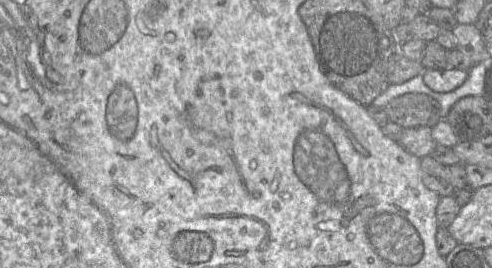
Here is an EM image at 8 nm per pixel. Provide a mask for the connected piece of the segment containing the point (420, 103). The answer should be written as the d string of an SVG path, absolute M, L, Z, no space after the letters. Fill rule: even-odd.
M407 92L384 106L389 122L403 128L433 128L441 118L439 102L425 93Z

